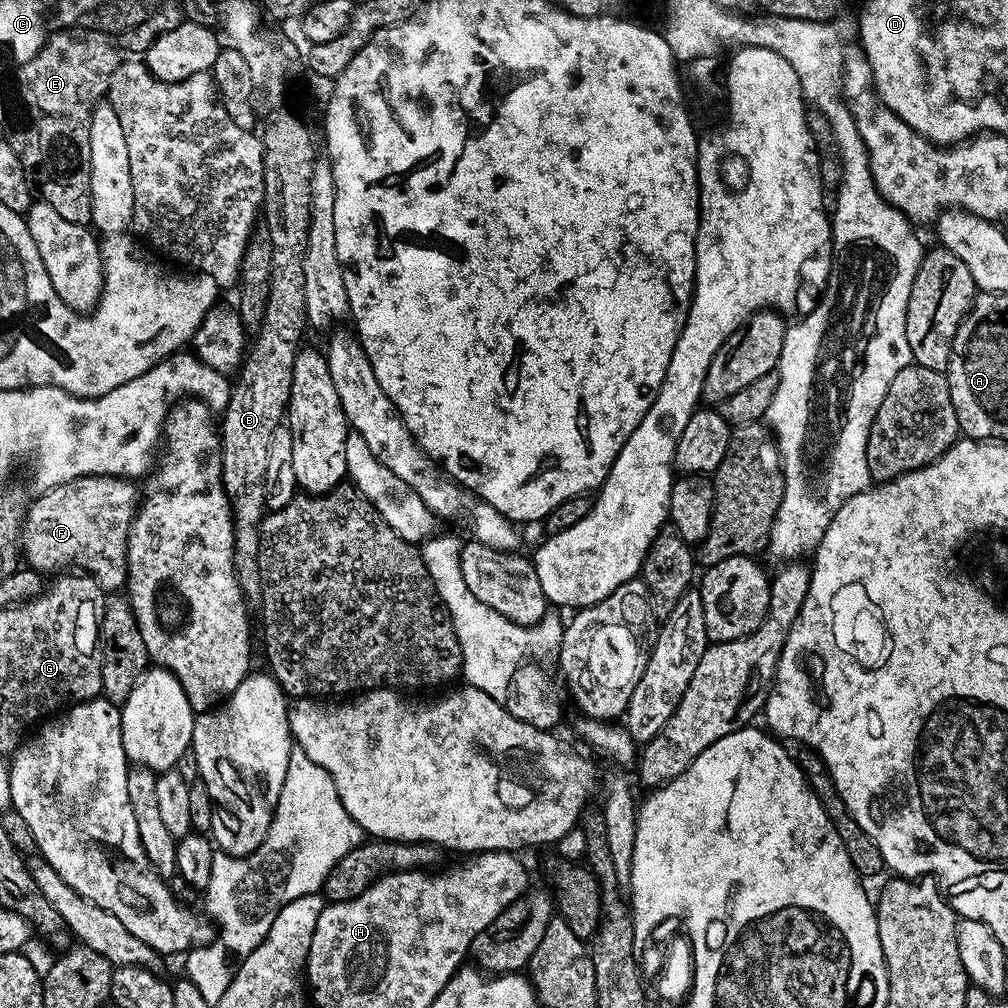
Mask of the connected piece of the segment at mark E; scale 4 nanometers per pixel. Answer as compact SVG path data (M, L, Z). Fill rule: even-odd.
M96 26L84 27L53 32L30 62L19 65L16 84L20 87L24 121L11 129L10 143L39 199L54 206L66 222L87 225L90 118L97 104L108 95L110 78L122 62L122 52L109 33Z

